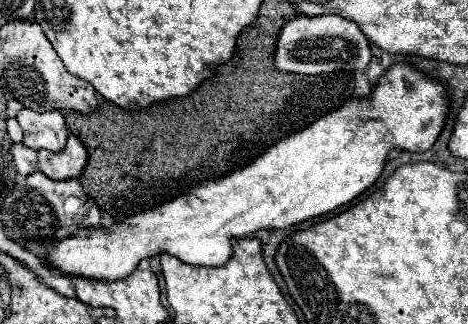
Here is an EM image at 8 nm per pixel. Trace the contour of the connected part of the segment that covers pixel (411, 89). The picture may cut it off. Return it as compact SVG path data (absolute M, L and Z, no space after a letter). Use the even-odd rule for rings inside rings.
M397 63L381 77L381 83L377 83L377 87L371 91L367 99L349 99L345 107L317 119L313 127L307 127L305 131L299 131L289 139L281 139L281 143L269 147L265 155L257 157L243 169L233 171L231 175L227 175L227 179L205 181L199 187L179 195L177 199L163 203L155 209L149 209L141 215L131 215L127 221L121 221L113 227L79 231L73 237L67 237L61 243L57 243L49 251L47 261L51 267L67 275L83 275L105 281L127 277L139 265L141 259L159 255L161 251L189 265L225 265L225 261L229 261L233 253L233 237L247 237L259 229L285 229L303 223L311 217L325 215L355 199L359 193L363 193L377 181L385 167L387 153L391 147L407 151L427 151L441 133L449 109L449 101L445 99L445 95L447 93L443 85L421 75L407 63Z

